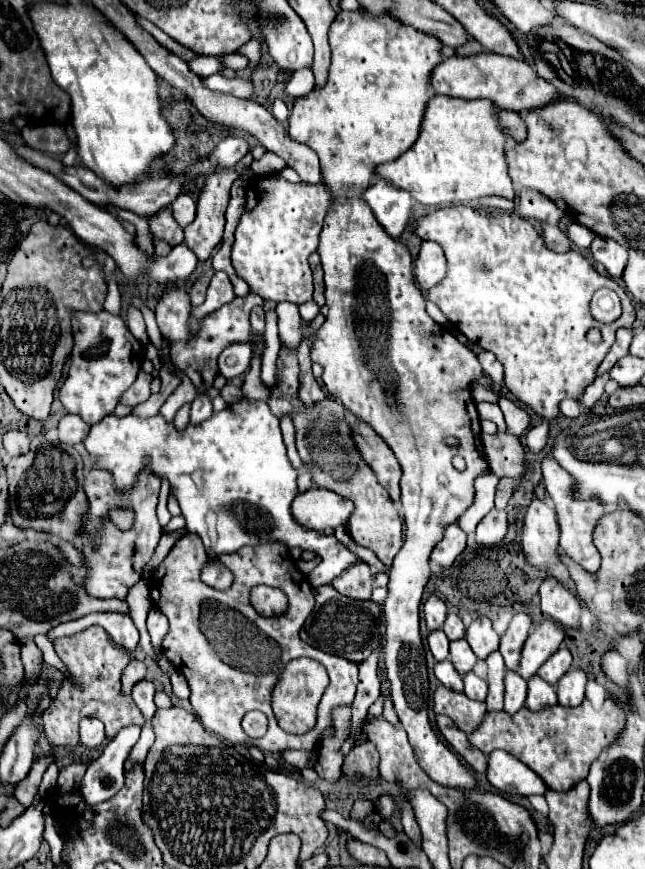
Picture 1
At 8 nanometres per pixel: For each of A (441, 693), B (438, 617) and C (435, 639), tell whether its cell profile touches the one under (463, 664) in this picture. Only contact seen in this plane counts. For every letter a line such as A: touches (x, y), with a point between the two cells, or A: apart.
A: apart
B: apart
C: touches (449, 649)

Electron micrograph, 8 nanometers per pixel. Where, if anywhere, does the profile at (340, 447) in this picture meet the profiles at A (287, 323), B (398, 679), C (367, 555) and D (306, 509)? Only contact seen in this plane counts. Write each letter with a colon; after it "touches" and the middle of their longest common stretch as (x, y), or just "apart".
A: touches (288, 349)
B: touches (403, 536)
C: touches (370, 550)
D: touches (342, 496)

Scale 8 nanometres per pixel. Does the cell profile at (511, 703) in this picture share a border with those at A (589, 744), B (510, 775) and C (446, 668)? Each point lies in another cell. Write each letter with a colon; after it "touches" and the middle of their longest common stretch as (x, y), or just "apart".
A: touches (515, 712)
B: apart
C: apart

